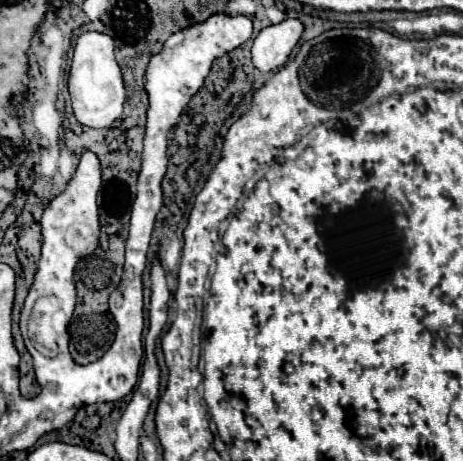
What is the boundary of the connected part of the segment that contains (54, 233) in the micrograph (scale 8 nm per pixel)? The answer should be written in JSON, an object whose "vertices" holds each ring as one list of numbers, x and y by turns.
{"vertices":[[83,153,79,167,75,171,75,175,71,177,71,181,67,183,65,191,55,195,49,205,43,211,41,217,41,259,37,263,37,273,33,279,33,287,29,289,27,295,27,303,21,311,21,321,19,323,27,323,31,307,35,303,37,297,41,295,55,295,57,299,61,299,61,307,63,311,73,311,75,307,75,283,73,283,73,269,75,263,87,255,85,243,81,245,81,233,87,233,87,227,99,227,99,211,97,211,97,193,101,187,101,165,97,155,93,153]]}

